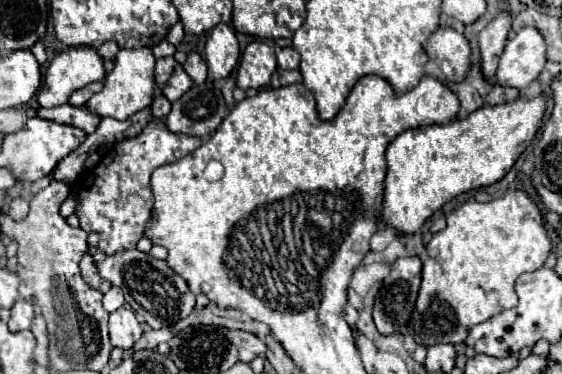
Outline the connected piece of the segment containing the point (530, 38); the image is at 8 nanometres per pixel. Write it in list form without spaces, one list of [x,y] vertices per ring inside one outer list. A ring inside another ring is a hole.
[[[523,27],[507,41],[497,67],[497,83],[503,87],[525,89],[545,67],[545,41],[535,27]]]

